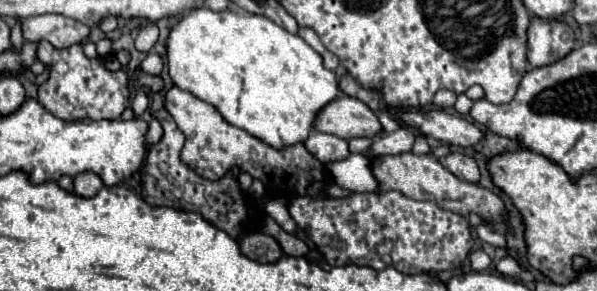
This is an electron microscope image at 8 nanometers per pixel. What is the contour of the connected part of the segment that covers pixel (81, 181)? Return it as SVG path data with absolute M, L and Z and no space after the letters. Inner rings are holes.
M84 171L84 173L74 177L74 193L76 195L92 197L92 195L98 193L100 187L102 187L102 179L92 171Z

